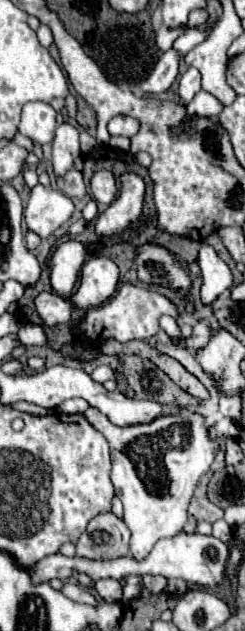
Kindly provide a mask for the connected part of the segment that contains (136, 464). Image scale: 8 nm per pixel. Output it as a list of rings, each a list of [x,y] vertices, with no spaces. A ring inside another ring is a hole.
[[[88,408],[84,416],[110,442],[110,478],[116,496],[124,504],[124,524],[132,532],[130,556],[134,560],[144,560],[158,540],[172,538],[182,532],[188,520],[188,506],[198,480],[208,472],[226,438],[212,438],[210,426],[206,426],[204,416],[198,412],[162,414],[148,424],[132,424],[126,428],[114,426],[96,408]],[[172,426],[180,428],[178,434],[166,436],[166,430]]]

